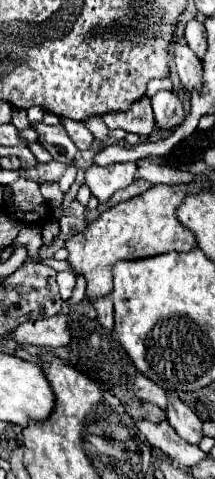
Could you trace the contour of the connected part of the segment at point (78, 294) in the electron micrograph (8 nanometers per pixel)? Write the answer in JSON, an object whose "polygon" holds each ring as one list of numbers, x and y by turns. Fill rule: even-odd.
{"polygon":[[78,276,78,280,76,280,76,288,74,288,72,296,68,298,68,306,76,306,78,302,84,300,84,296,86,296,86,280,84,280,82,276]]}

